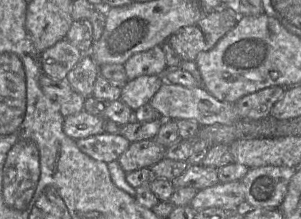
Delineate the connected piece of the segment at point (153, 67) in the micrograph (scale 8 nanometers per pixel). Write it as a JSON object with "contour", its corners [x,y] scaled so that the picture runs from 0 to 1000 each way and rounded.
{"contour":[[[535,205],[439,251],[409,301],[425,365],[478,342],[538,347],[555,320],[548,247]]]}

